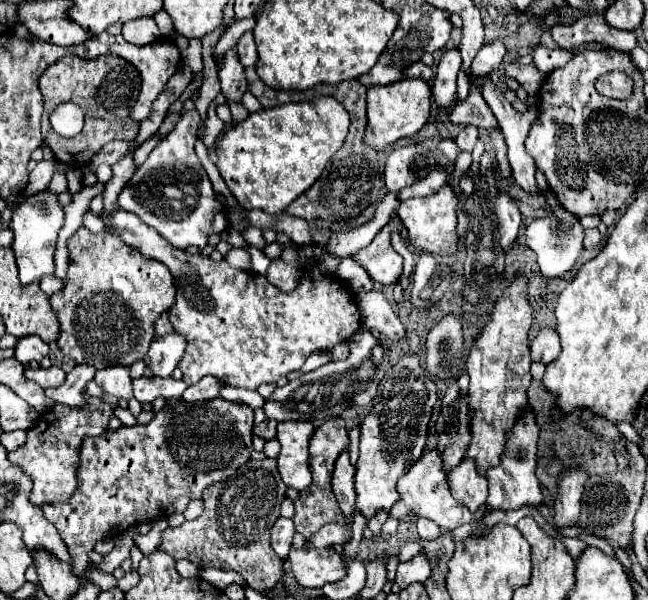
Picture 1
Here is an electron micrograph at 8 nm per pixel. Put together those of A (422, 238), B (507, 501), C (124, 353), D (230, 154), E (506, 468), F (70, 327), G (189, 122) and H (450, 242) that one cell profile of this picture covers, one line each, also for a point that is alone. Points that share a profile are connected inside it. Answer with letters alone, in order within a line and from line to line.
A H
B E
C F
D
G

